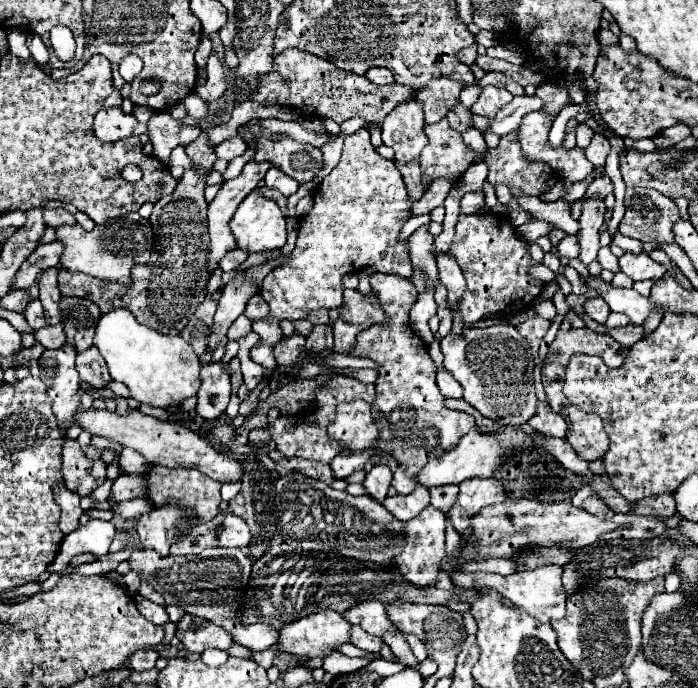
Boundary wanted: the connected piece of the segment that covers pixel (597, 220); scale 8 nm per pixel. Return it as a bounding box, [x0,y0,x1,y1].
[580,196,606,266]

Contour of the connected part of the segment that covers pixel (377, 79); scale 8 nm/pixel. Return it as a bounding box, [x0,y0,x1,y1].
[366,68,394,84]

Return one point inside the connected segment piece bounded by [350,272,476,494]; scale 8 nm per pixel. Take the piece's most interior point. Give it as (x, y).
(414, 425)

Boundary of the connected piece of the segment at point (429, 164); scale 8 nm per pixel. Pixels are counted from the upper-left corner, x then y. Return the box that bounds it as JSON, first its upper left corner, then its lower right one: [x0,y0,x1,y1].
[420,120,474,190]

